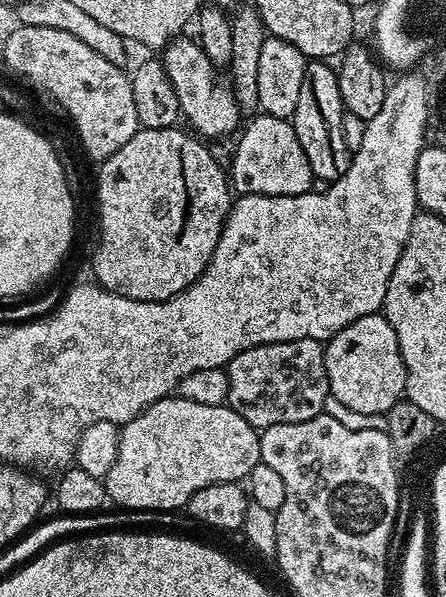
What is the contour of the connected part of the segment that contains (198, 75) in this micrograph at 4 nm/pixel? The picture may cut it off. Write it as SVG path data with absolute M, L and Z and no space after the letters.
M172 38L164 46L168 47L161 54L161 62L169 77L169 85L173 85L173 93L177 93L179 109L185 123L187 119L186 126L196 136L207 141L219 139L222 135L234 136L241 127L241 112L239 102L235 100L234 87L226 78L219 79L220 72L213 66L211 59L205 57L203 48L194 38L183 38Z

